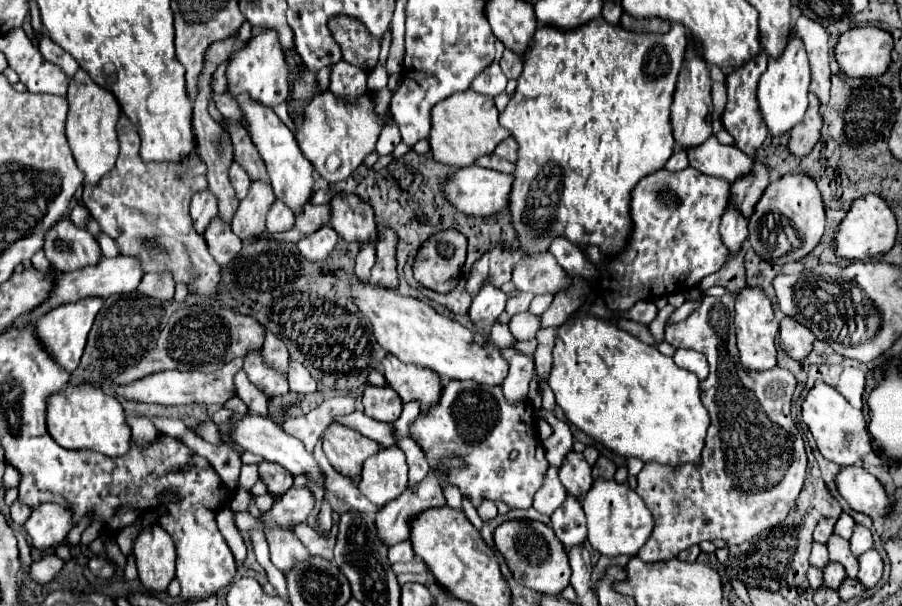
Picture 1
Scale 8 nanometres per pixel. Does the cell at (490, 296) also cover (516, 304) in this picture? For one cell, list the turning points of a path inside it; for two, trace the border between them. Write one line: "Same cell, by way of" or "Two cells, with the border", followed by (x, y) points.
Two cells, with the border (497, 320), (502, 315), (502, 312), (504, 312), (505, 310), (507, 304), (507, 295)

